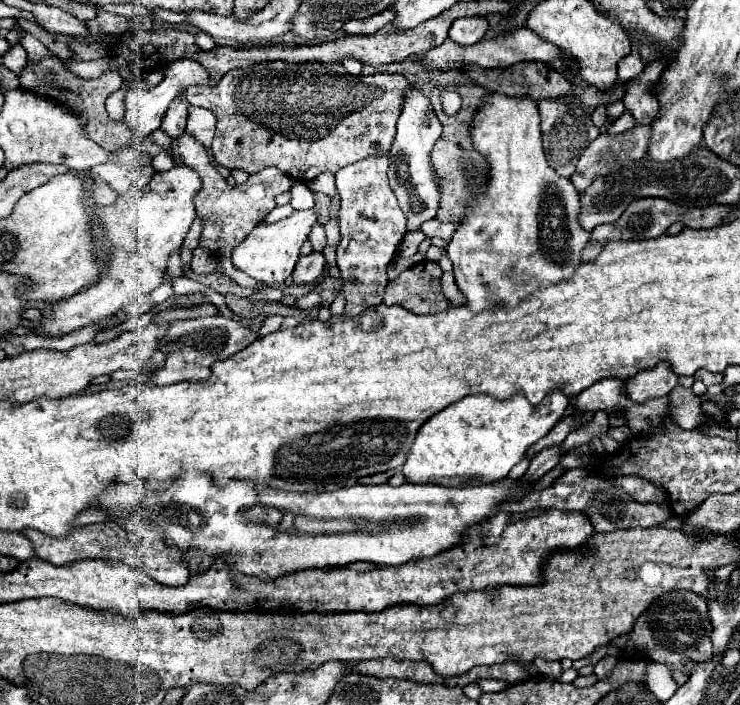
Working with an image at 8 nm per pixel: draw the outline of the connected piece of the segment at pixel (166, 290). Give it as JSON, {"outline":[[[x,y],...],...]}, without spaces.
{"outline":[[[163,281],[155,291],[151,291],[151,299],[157,303],[157,305],[161,305],[165,299],[169,299],[169,297],[173,297],[173,287],[171,287],[171,283],[169,281]]]}

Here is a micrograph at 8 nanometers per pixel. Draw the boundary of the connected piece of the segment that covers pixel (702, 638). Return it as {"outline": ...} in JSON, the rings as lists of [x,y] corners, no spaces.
{"outline":[[[671,591],[655,599],[635,621],[633,629],[625,635],[619,635],[617,639],[609,641],[607,645],[601,645],[595,649],[595,653],[579,659],[573,663],[573,669],[585,667],[585,665],[597,665],[603,657],[615,657],[615,659],[641,659],[641,661],[657,661],[665,663],[677,685],[683,685],[683,665],[687,661],[707,661],[713,657],[713,645],[709,639],[711,633],[711,621],[707,617],[707,605],[705,599],[693,591]]]}

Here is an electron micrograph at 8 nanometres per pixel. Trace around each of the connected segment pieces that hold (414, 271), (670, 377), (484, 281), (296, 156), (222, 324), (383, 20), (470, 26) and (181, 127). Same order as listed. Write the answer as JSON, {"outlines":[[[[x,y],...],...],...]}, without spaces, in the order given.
{"outlines":[[[[421,261],[403,271],[385,287],[385,305],[401,305],[411,313],[429,315],[449,307],[447,297],[441,293],[441,267],[433,261]]],[[[655,365],[653,369],[647,369],[643,373],[637,373],[629,377],[623,385],[623,393],[635,401],[647,401],[653,397],[665,397],[677,387],[677,375],[671,373],[669,365]]],[[[491,95],[489,101],[477,111],[475,115],[475,121],[471,125],[471,137],[473,137],[473,145],[479,153],[483,153],[489,161],[489,167],[491,167],[491,181],[487,185],[487,193],[481,197],[481,199],[475,199],[471,201],[469,205],[469,211],[467,211],[467,217],[463,217],[463,221],[459,223],[459,229],[455,231],[453,239],[449,241],[449,247],[447,247],[447,255],[449,259],[453,261],[453,273],[455,273],[455,279],[457,279],[457,285],[459,289],[467,295],[467,307],[471,307],[471,311],[479,313],[479,311],[485,311],[489,307],[495,307],[495,305],[517,305],[517,301],[527,295],[527,293],[533,293],[533,289],[537,289],[539,285],[549,285],[549,283],[559,283],[563,279],[569,279],[575,269],[581,265],[579,257],[581,257],[581,251],[583,247],[587,245],[589,241],[589,233],[583,231],[583,227],[579,225],[577,217],[579,217],[579,193],[577,189],[573,187],[573,183],[569,179],[563,179],[559,177],[549,165],[547,165],[547,159],[545,159],[545,151],[543,151],[543,145],[541,145],[541,131],[539,131],[539,111],[537,111],[537,103],[529,97],[521,97],[521,99],[515,99],[515,97],[505,97],[505,95]]],[[[265,61],[249,69],[231,69],[231,73],[225,73],[215,87],[187,87],[185,97],[191,105],[205,107],[217,117],[213,155],[219,165],[231,171],[241,169],[249,175],[259,173],[265,167],[277,167],[295,181],[309,183],[323,171],[337,173],[339,169],[365,157],[389,153],[395,137],[395,121],[403,111],[407,93],[411,89],[427,93],[431,87],[431,81],[425,81],[425,87],[421,87],[417,81],[409,81],[399,73],[375,71],[367,75],[351,75],[339,71],[337,63]]],[[[223,315],[217,317],[203,317],[191,321],[175,321],[169,327],[167,341],[163,343],[163,351],[167,353],[167,361],[163,369],[151,375],[155,385],[173,385],[181,381],[207,381],[211,377],[211,365],[215,361],[223,361],[237,351],[245,349],[259,337],[259,331],[251,331],[233,319],[225,319]]],[[[391,7],[379,13],[377,17],[363,19],[363,21],[349,21],[343,25],[343,31],[347,31],[349,35],[373,35],[387,23],[391,23]]],[[[461,17],[451,25],[449,37],[459,45],[475,45],[485,37],[487,31],[489,21],[485,17]]],[[[175,99],[175,101],[169,105],[169,109],[167,109],[165,117],[163,117],[161,129],[163,129],[171,139],[175,139],[175,137],[179,137],[179,135],[185,133],[187,109],[189,109],[189,103],[187,103],[185,99]]]]}

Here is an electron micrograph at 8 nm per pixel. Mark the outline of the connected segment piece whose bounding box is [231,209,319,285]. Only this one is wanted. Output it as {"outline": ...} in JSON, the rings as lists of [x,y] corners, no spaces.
{"outline":[[[307,209],[307,211],[293,211],[293,215],[277,221],[277,223],[257,225],[251,231],[251,235],[233,249],[233,257],[231,257],[233,265],[237,269],[241,269],[243,273],[247,273],[249,277],[253,277],[257,281],[263,281],[267,285],[287,281],[287,277],[291,277],[293,267],[299,259],[299,249],[307,241],[315,223],[319,223],[317,211]]]}

